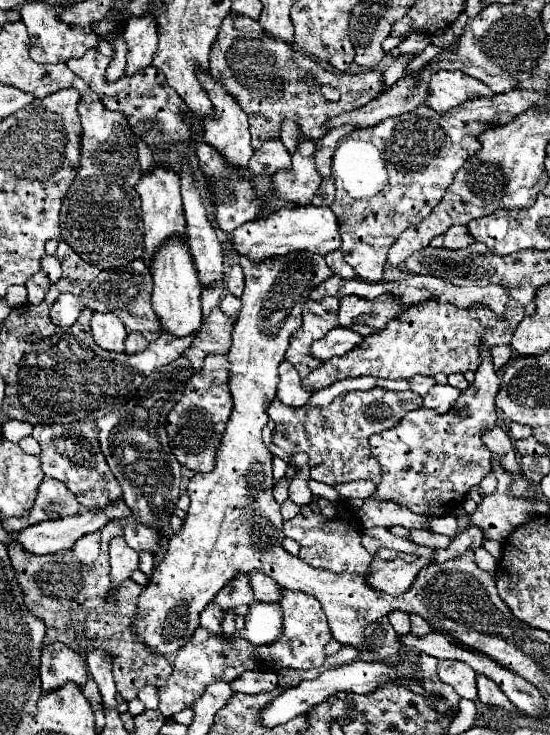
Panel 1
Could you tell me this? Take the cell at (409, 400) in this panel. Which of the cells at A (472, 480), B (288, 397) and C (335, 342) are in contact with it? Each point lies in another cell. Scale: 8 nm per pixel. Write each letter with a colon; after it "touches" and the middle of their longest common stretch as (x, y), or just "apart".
A: touches (380, 432)
B: touches (289, 405)
C: apart

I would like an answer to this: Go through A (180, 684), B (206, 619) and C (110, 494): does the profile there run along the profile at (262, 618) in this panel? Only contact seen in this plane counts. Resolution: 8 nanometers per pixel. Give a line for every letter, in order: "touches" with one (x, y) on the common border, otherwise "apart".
A: touches (273, 641)
B: apart
C: apart

